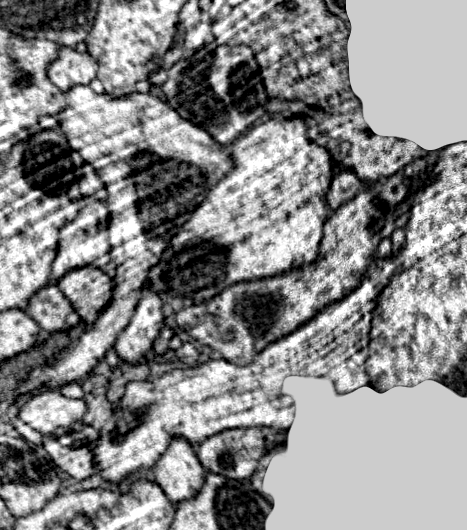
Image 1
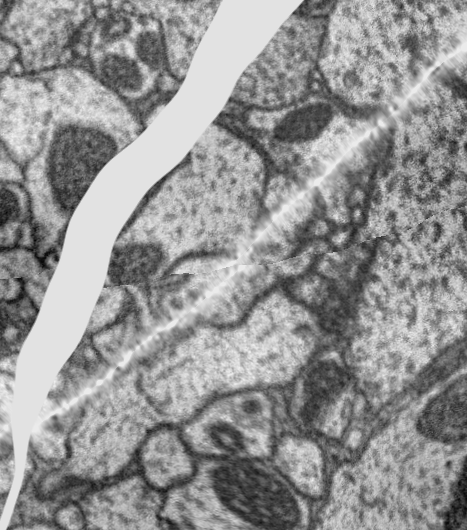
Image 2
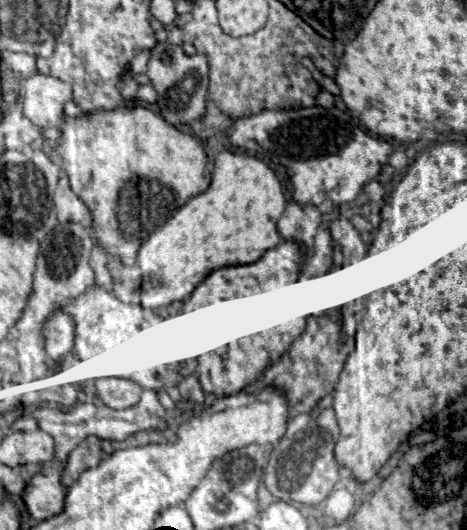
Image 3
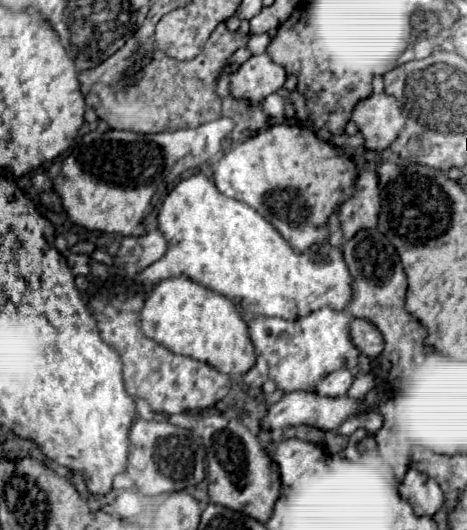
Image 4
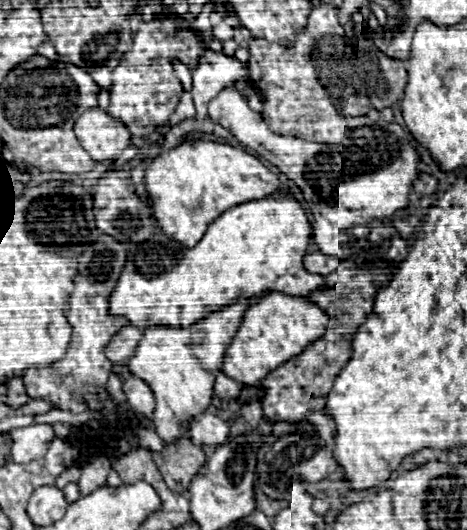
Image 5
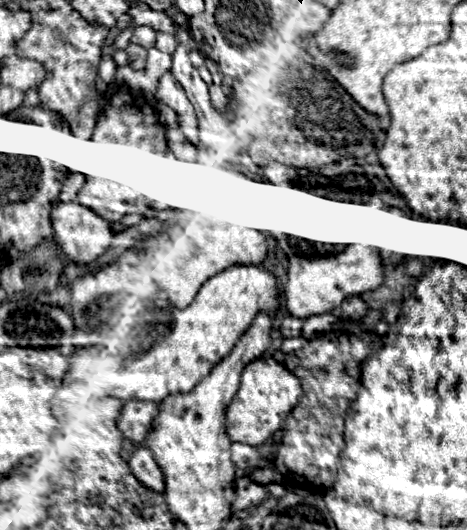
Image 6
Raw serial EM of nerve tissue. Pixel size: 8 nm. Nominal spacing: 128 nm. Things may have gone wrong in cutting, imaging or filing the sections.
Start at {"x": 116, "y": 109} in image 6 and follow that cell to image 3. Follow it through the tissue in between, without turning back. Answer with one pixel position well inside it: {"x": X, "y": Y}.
{"x": 109, "y": 15}

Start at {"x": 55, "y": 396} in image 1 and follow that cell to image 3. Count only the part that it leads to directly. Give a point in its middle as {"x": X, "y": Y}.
{"x": 16, "y": 449}

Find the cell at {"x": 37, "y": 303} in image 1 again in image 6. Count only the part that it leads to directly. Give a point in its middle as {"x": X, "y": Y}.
{"x": 136, "y": 422}

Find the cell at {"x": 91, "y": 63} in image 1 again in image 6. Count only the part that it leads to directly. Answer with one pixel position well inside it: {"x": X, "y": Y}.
{"x": 82, "y": 233}

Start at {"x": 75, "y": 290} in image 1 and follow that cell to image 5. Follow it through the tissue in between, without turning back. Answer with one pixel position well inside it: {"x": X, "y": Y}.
{"x": 180, "y": 365}

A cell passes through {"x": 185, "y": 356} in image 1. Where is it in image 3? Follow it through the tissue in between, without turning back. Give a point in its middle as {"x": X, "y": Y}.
{"x": 190, "y": 389}

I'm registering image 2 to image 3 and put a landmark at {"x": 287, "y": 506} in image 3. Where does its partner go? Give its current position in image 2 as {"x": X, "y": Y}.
{"x": 305, "y": 451}

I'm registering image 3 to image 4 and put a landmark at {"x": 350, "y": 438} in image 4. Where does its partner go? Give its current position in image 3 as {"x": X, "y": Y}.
{"x": 102, "y": 453}

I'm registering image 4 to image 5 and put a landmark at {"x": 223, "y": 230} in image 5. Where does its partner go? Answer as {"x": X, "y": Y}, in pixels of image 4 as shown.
{"x": 255, "y": 226}

